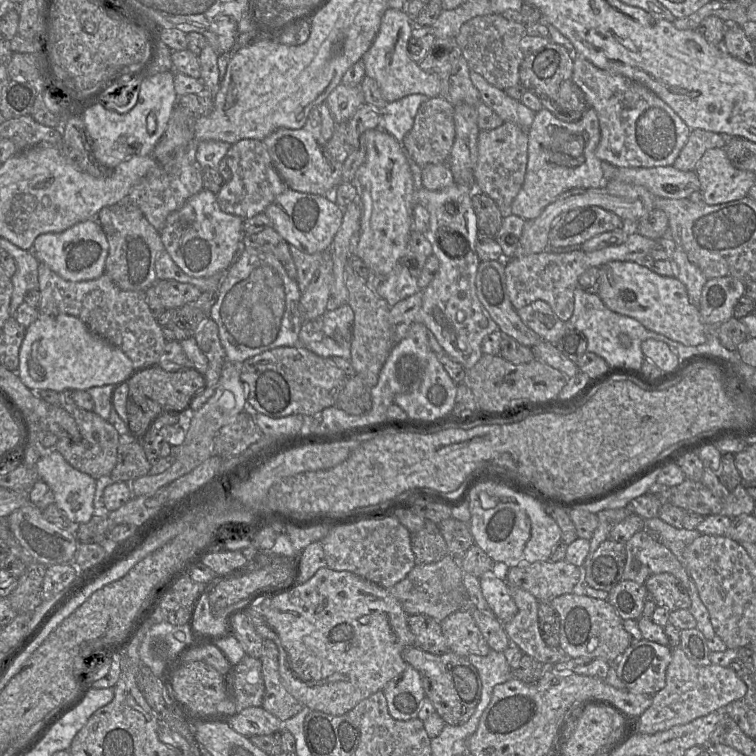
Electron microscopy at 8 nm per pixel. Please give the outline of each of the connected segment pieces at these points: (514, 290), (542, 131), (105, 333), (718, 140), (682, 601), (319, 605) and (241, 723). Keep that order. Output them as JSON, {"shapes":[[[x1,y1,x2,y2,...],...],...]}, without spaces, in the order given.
{"shapes":[[[628,230,627,237,621,245,612,245,600,250,585,252,581,249,568,253,542,252,505,260,506,285,510,301,515,310,542,300,549,304,556,316,568,322,574,311,574,292,578,287,579,277,589,268,600,267,611,261,630,261,642,263,649,258,648,253,655,240]],[[589,107,577,122,559,120,546,108,536,112,528,130,528,161,525,180,510,213,525,221,537,218,559,195,571,189,604,187,602,161,595,155,600,141,596,111]],[[40,263,38,268,41,315,67,314,83,321,89,330,120,348,133,362,134,367,160,361,166,339,146,302,145,291,120,289,106,273,93,280,69,281]],[[703,129,692,130,672,166,680,171,694,171,707,150,724,148,725,144,726,138,718,133]],[[660,573,651,575,644,585,657,606,665,607,670,612,689,609,691,606,687,590,672,574]],[[328,567,319,569,307,582,298,584,289,592,260,599,248,610,247,616,263,639,272,640,276,644,279,652,279,673,286,690,304,707,310,708,311,711,317,710,332,716,341,716,348,713,362,700,382,690,388,682,400,675,408,665,402,658,401,651,407,646,415,646,415,636,408,624,409,615,390,593,389,589,372,583,354,573,335,571]],[[248,707,231,713,226,722,237,733,246,737,269,735,284,730,283,722,263,707]]]}

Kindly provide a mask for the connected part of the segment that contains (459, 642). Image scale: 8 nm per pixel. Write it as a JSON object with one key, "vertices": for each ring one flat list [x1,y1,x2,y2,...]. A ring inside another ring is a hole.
{"vertices":[[457,611,441,623,448,650,460,656,486,656,491,648,487,644,471,611]]}

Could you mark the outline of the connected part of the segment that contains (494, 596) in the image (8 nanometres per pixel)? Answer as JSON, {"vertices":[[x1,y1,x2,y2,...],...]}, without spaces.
{"vertices":[[496,563,494,571,487,572,479,578,484,598,495,617,502,623,509,622,518,612,506,582,508,568]]}

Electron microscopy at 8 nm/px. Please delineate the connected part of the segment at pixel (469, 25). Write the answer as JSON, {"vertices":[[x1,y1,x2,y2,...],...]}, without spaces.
{"vertices":[[488,14,465,22,456,36,456,41,469,70,480,74,496,88,506,90,520,83,519,68,525,57,520,41,525,35,526,26,523,23,509,21,501,14]]}

